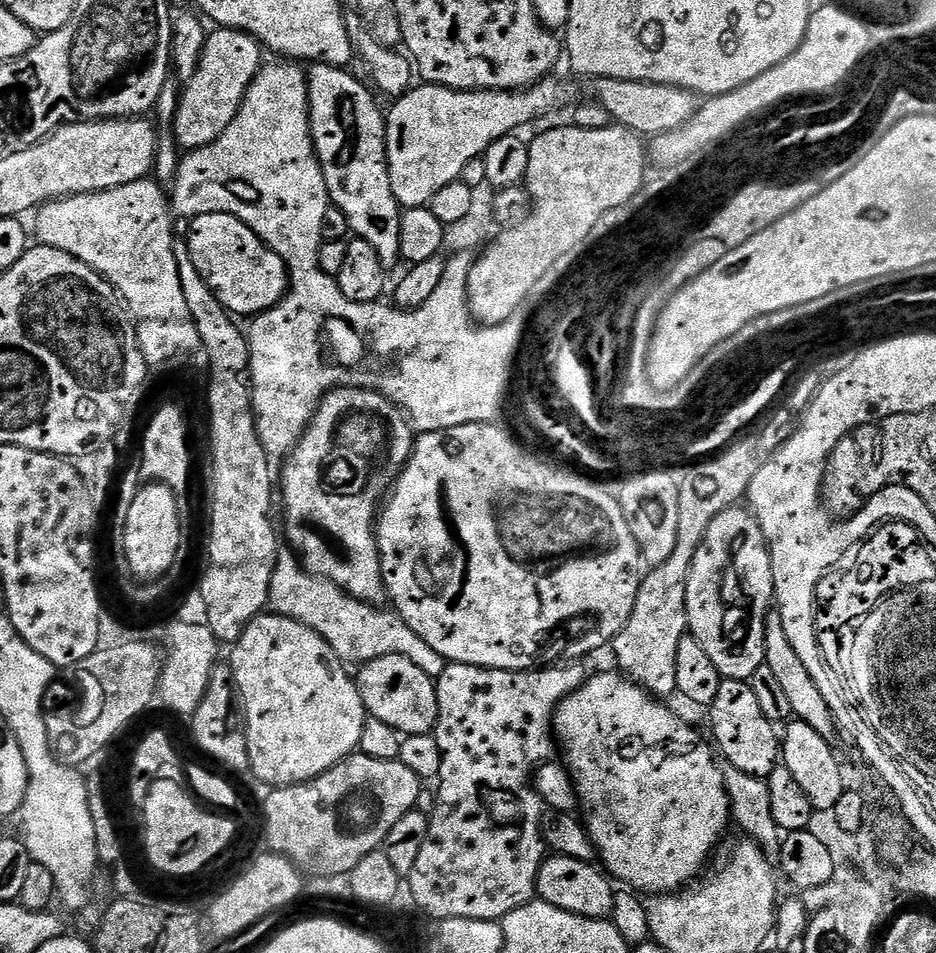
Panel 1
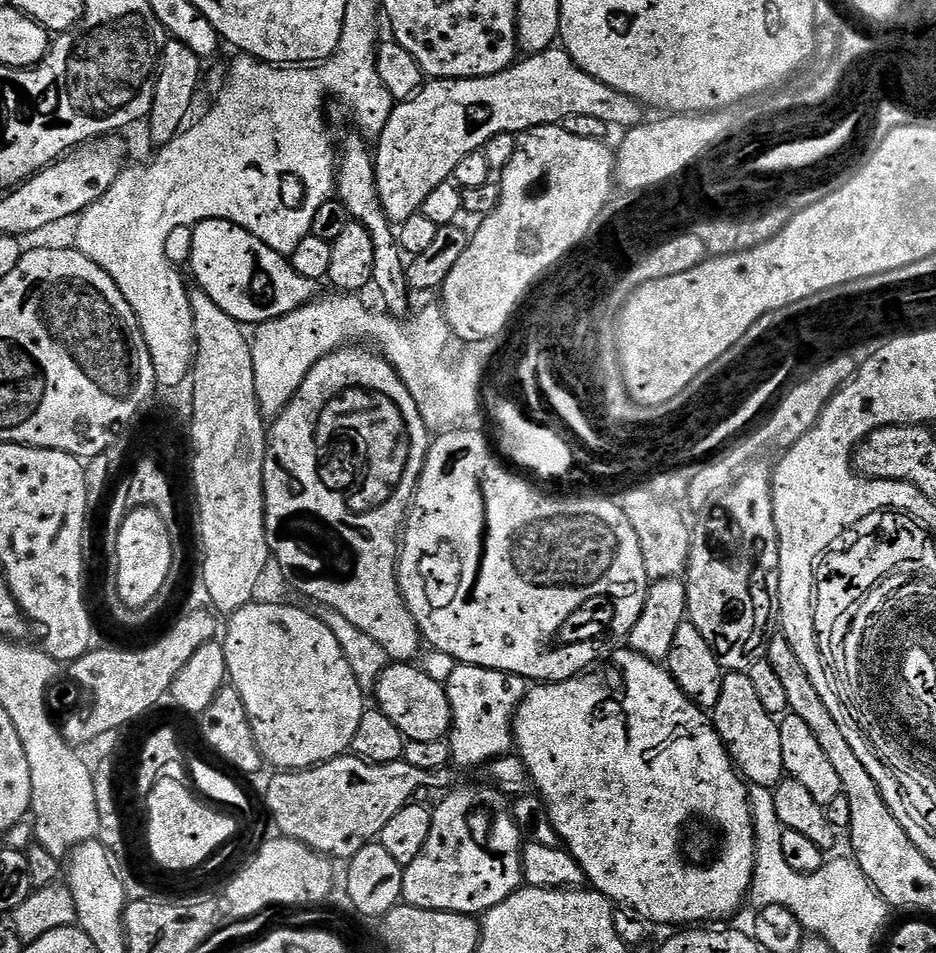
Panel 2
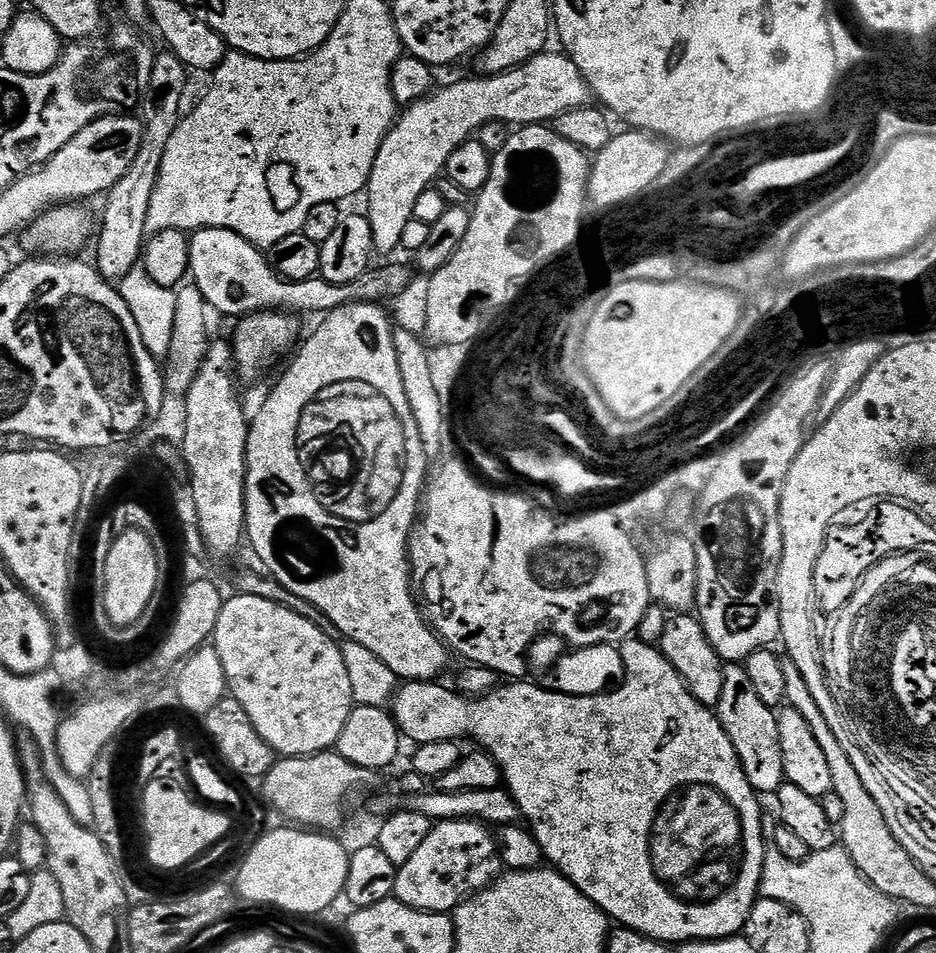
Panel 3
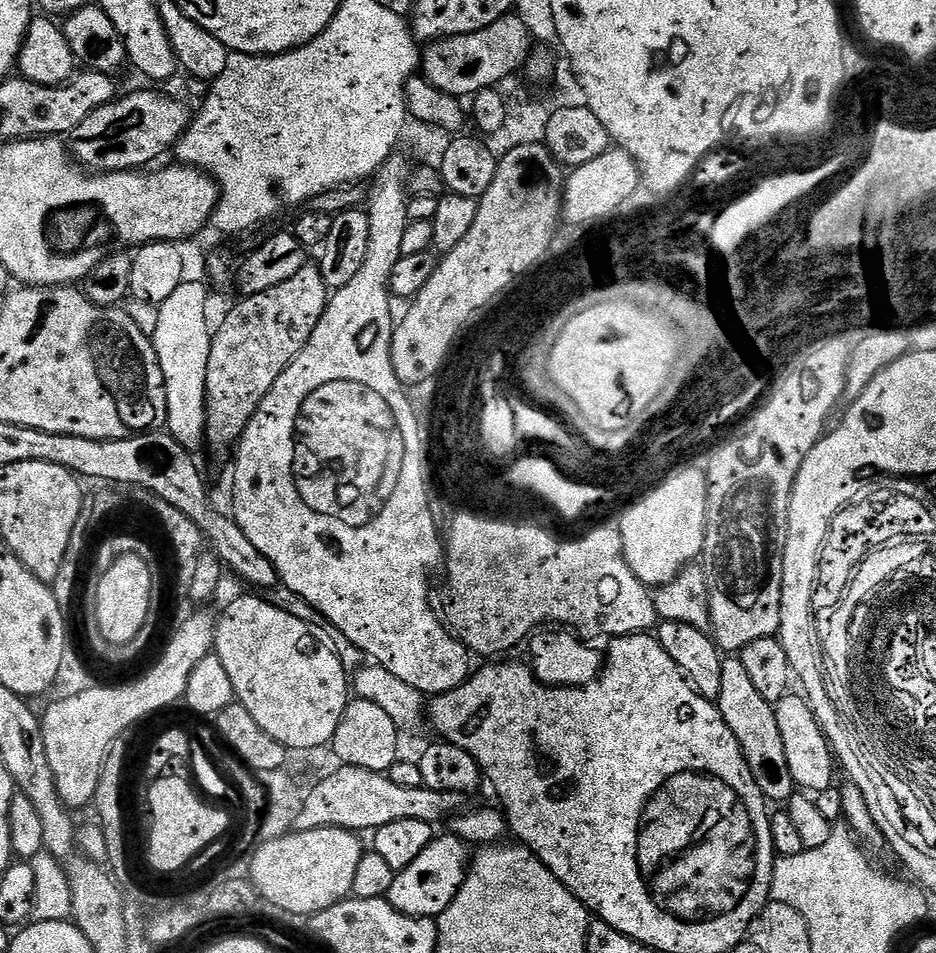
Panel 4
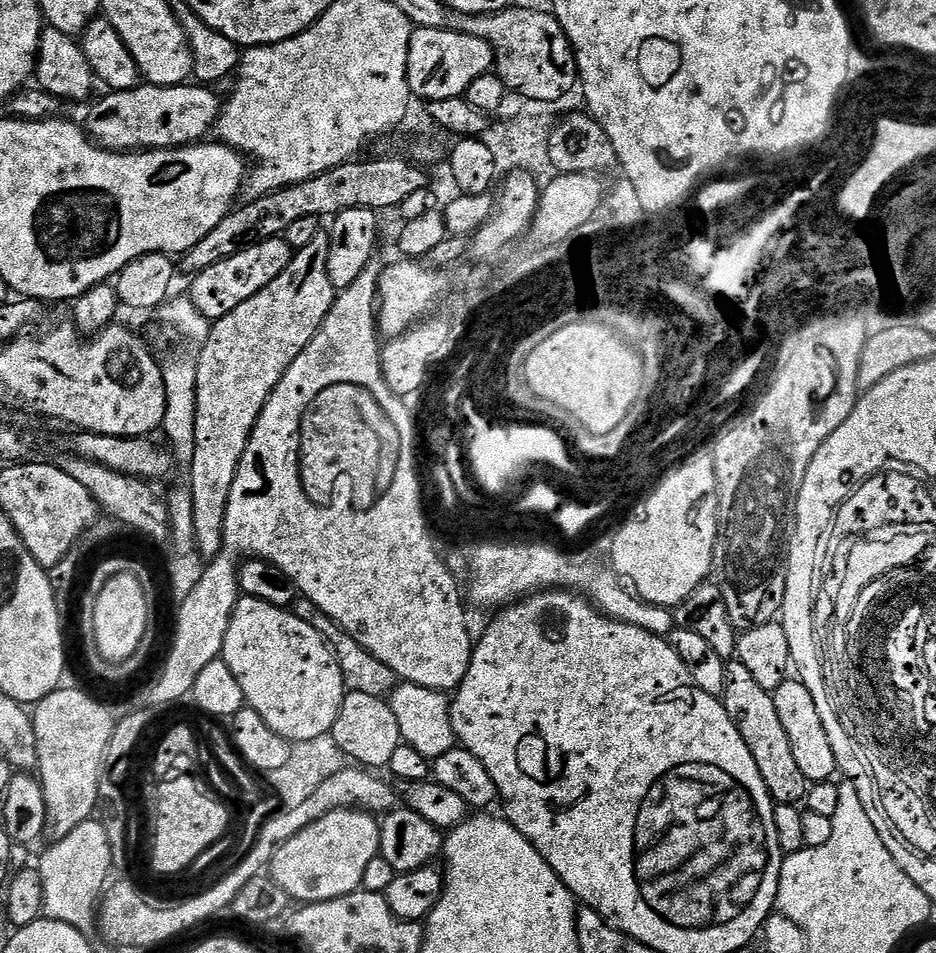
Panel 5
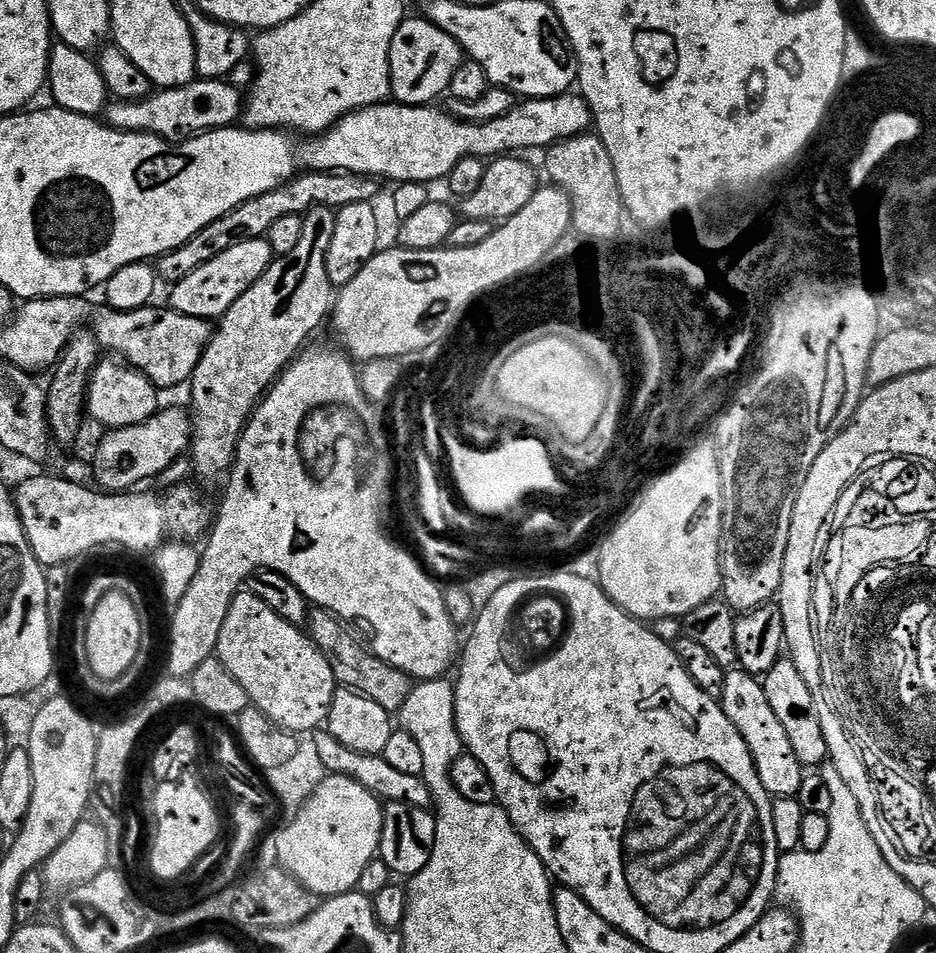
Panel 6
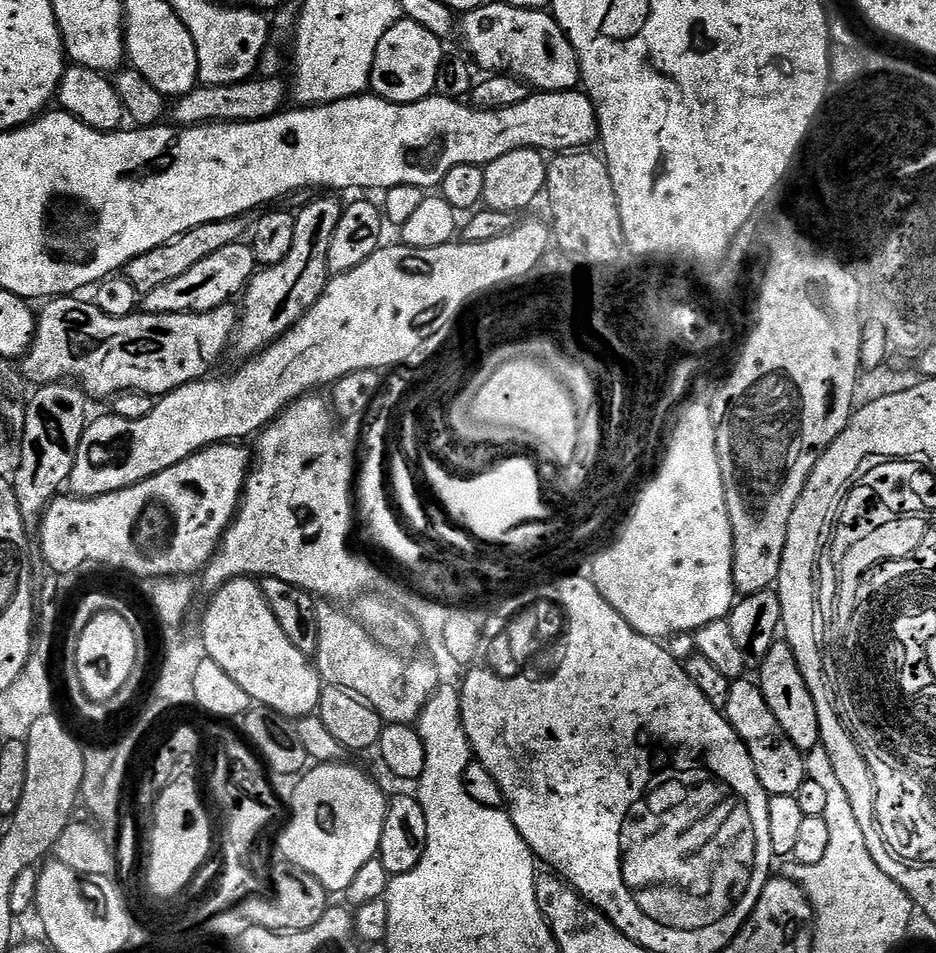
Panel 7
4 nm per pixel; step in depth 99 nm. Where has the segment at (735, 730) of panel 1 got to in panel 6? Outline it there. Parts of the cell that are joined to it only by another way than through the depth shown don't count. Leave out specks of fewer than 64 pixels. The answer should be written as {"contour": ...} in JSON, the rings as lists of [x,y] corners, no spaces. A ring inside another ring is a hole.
{"contour":[[[729,671],[724,677],[718,704],[723,708],[726,718],[730,718],[734,730],[742,734],[742,742],[746,742],[750,750],[758,778],[762,778],[762,786],[768,795],[773,798],[799,797],[806,769],[798,762],[798,754],[794,754],[794,746],[790,746],[790,738],[786,735],[782,722],[778,722],[770,707],[770,698],[766,698],[763,683],[746,671]]]}

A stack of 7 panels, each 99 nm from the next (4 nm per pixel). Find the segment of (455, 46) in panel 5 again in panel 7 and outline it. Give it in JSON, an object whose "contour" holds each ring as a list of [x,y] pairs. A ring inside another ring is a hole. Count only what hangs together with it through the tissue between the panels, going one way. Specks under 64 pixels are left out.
{"contour":[[[405,18],[400,19],[397,24],[386,30],[386,34],[380,36],[378,50],[374,54],[371,91],[390,103],[398,104],[416,103],[433,95],[438,82],[438,70],[446,59],[446,51],[444,52],[443,46],[445,45],[440,38],[432,34],[430,30],[426,30],[424,26],[420,26],[418,22]]]}

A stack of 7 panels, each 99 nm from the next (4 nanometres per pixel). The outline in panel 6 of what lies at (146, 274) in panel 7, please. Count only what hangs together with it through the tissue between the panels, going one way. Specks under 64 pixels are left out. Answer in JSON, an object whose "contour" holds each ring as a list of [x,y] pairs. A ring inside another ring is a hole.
{"contour":[[[308,172],[299,175],[289,180],[287,184],[279,184],[274,190],[239,204],[233,212],[227,212],[222,218],[210,222],[210,226],[198,230],[198,234],[194,234],[190,242],[159,257],[155,261],[154,268],[163,283],[165,280],[166,285],[173,286],[189,277],[199,267],[205,266],[211,259],[218,258],[223,251],[232,246],[250,242],[251,239],[267,237],[270,226],[274,226],[278,218],[286,218],[289,214],[305,215],[309,209],[315,207],[339,210],[346,205],[369,203],[379,191],[379,183],[372,177],[361,177],[344,172]]]}

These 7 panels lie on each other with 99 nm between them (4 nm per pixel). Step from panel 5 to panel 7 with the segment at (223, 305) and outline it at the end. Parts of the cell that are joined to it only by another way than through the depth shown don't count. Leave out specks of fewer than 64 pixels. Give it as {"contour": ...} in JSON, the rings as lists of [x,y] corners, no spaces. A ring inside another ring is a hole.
{"contour":[[[240,241],[224,246],[217,253],[198,262],[187,274],[174,278],[163,286],[158,286],[143,295],[141,311],[152,314],[205,312],[229,303],[247,287],[257,267],[253,250],[249,243]]]}

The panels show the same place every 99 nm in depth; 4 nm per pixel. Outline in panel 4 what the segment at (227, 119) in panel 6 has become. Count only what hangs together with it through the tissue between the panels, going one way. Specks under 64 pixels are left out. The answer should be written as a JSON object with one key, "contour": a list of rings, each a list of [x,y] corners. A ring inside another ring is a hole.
{"contour":[[[132,92],[129,96],[121,95],[119,98],[115,100],[111,100],[109,104],[104,104],[98,110],[94,110],[91,114],[87,116],[82,122],[78,122],[78,126],[72,133],[70,133],[70,152],[73,157],[85,169],[95,170],[97,173],[102,172],[130,172],[133,170],[143,169],[145,166],[151,165],[148,164],[151,160],[156,160],[160,155],[163,154],[164,151],[175,149],[176,145],[180,143],[184,138],[184,132],[188,128],[189,124],[192,123],[193,113],[191,111],[188,112],[188,108],[183,104],[180,100],[171,100],[168,96],[163,96],[160,92]]]}

